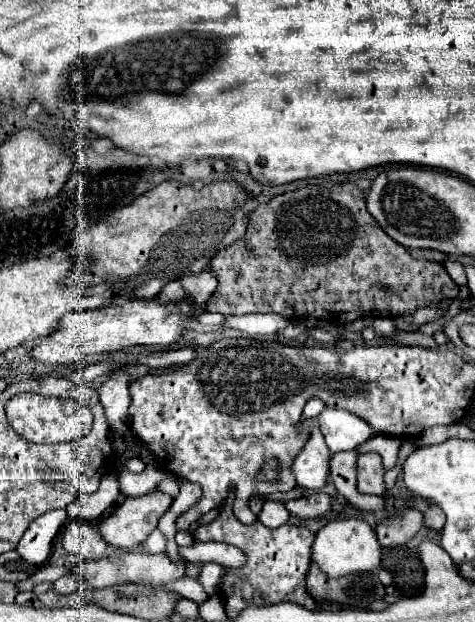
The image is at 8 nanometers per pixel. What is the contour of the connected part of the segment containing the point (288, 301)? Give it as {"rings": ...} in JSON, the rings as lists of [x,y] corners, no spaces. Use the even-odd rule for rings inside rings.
{"rings":[[[343,182],[343,184],[335,184],[335,186],[305,186],[305,188],[299,188],[299,190],[293,190],[293,192],[285,192],[285,194],[279,194],[275,196],[273,200],[269,200],[267,204],[261,204],[257,206],[251,216],[249,216],[249,226],[247,226],[247,232],[241,240],[233,242],[231,246],[223,248],[217,252],[217,256],[211,260],[209,268],[215,272],[217,280],[219,280],[219,286],[217,290],[213,292],[213,296],[209,298],[207,302],[207,310],[209,312],[221,312],[221,314],[257,314],[257,312],[277,312],[289,320],[297,320],[297,318],[307,318],[321,312],[321,310],[327,310],[327,312],[333,312],[337,316],[343,316],[345,322],[353,322],[361,316],[401,316],[401,314],[407,314],[419,306],[425,306],[429,302],[439,302],[443,298],[455,298],[459,294],[459,286],[449,278],[447,270],[443,268],[443,264],[439,262],[429,262],[429,260],[415,260],[413,256],[409,256],[407,248],[403,248],[401,244],[397,244],[395,240],[391,240],[383,230],[381,226],[377,226],[375,218],[367,212],[365,208],[365,194],[351,182]],[[379,284],[385,284],[387,290],[379,290]]]}

